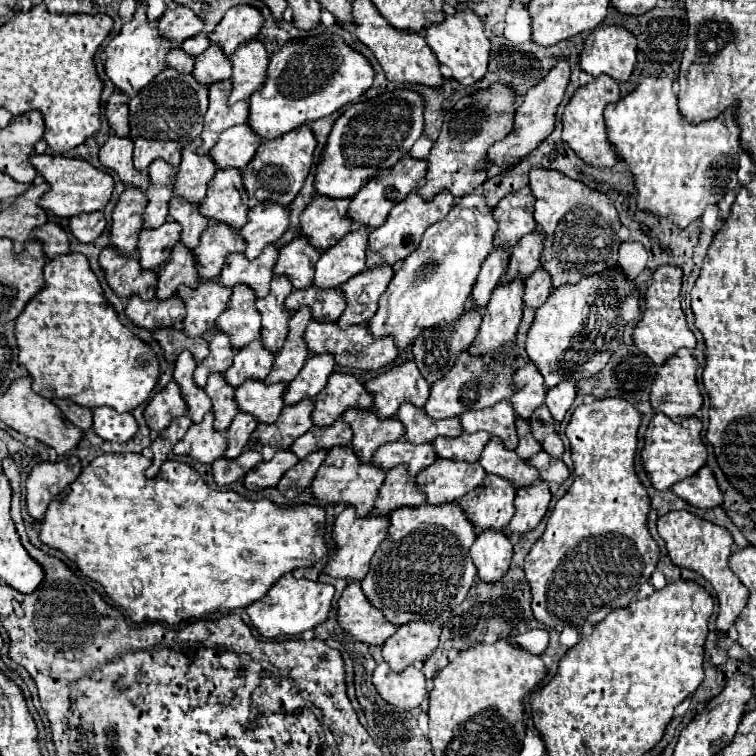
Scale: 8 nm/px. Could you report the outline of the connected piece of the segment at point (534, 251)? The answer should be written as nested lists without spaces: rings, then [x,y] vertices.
[[[539,232],[523,236],[515,248],[511,248],[511,262],[507,268],[507,280],[513,280],[517,274],[527,278],[539,268],[539,256],[543,250],[543,236]]]

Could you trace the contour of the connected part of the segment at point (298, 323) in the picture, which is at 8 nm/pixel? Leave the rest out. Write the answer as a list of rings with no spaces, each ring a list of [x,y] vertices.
[[[299,308],[293,314],[293,318],[289,322],[289,336],[287,336],[281,352],[277,352],[275,364],[265,380],[267,384],[291,382],[303,368],[305,360],[309,358],[307,344],[303,344],[303,332],[305,332],[309,320],[311,320],[311,308]]]

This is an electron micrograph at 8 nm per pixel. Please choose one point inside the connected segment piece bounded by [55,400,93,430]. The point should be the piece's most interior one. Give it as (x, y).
(80, 416)

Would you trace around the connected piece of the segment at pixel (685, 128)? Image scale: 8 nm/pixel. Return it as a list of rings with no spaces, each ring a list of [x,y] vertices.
[[[667,76],[643,78],[643,82],[633,92],[629,92],[625,98],[605,108],[605,124],[611,136],[609,140],[615,146],[617,154],[631,166],[631,174],[635,176],[635,186],[639,192],[637,198],[639,208],[649,210],[657,216],[669,216],[679,228],[685,228],[703,214],[707,204],[719,202],[727,194],[727,190],[739,186],[737,166],[741,150],[741,138],[739,138],[741,132],[739,124],[735,122],[737,116],[735,108],[737,106],[727,108],[727,112],[723,112],[713,120],[691,124],[679,112],[673,80]]]

